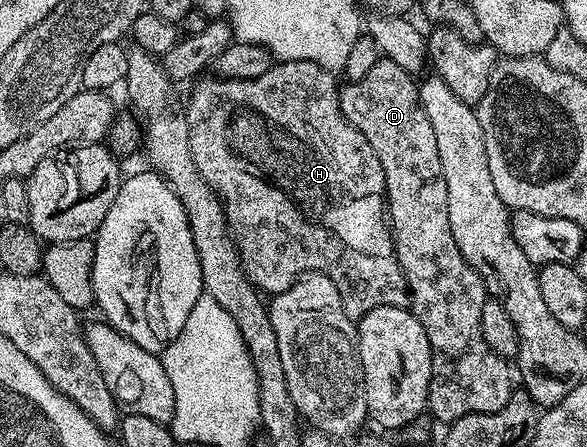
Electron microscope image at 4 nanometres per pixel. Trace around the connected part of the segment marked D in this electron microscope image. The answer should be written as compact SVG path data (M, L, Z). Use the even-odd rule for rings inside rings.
M383 57L377 58L377 60L377 63L361 79L356 79L353 83L343 84L340 87L340 108L346 117L346 121L350 121L350 125L354 125L358 129L358 133L362 133L362 137L366 137L366 141L370 141L370 149L374 149L374 153L378 153L378 161L382 161L386 192L386 215L392 228L392 243L396 246L396 256L400 262L404 280L408 283L410 310L413 315L418 317L422 329L426 329L426 341L430 341L430 349L432 350L432 376L428 386L427 410L430 415L432 411L433 417L441 419L444 425L450 425L455 419L461 419L470 413L494 413L498 409L502 409L502 405L506 405L506 401L510 401L514 390L514 384L512 384L512 379L514 383L514 371L509 360L503 359L498 353L494 353L490 345L486 343L486 337L483 336L482 305L490 296L484 287L482 277L468 264L466 257L462 257L458 245L454 245L454 233L450 233L446 177L442 173L442 160L438 158L438 141L434 141L434 129L430 126L430 117L426 117L426 113L420 104L420 88L417 80L412 80L415 79L413 72L402 69L402 65L394 65L394 61Z

